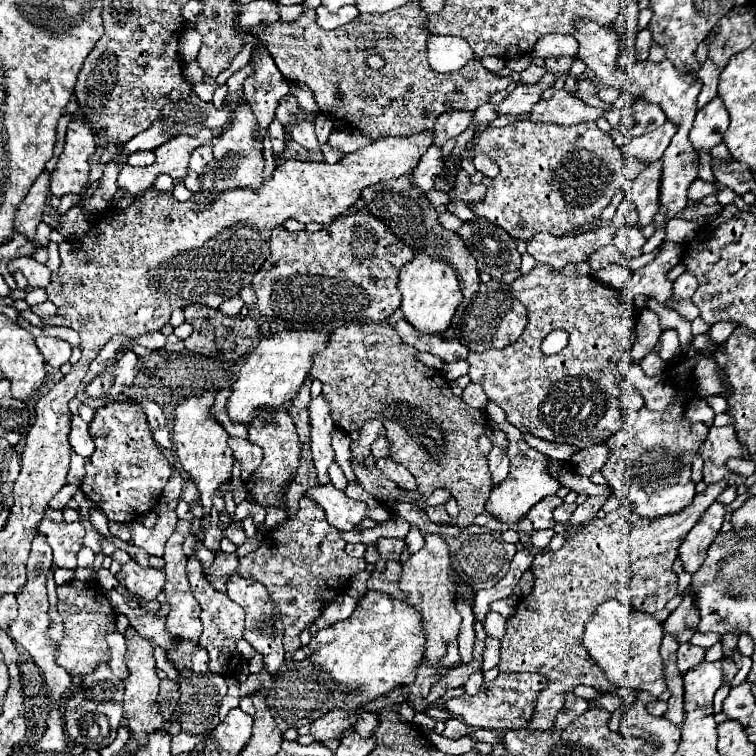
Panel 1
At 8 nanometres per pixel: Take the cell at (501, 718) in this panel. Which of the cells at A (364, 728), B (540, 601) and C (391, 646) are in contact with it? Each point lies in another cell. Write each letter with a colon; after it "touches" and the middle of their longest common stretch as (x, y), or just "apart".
A: apart
B: touches (538, 694)
C: apart

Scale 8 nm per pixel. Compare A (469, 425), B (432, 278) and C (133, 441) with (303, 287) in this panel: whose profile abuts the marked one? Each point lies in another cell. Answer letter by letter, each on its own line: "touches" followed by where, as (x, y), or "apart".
A: touches (358, 322)
B: touches (398, 279)
C: apart

